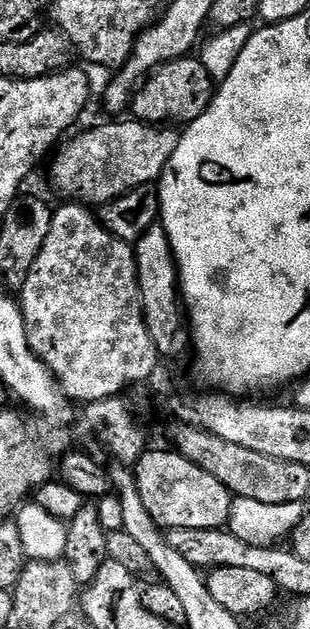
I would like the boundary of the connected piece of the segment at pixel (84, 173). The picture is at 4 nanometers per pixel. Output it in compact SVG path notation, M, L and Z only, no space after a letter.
M126 118L122 124L101 124L98 128L89 128L86 132L79 133L70 144L60 145L59 151L52 157L54 160L49 168L49 184L59 195L65 196L61 198L66 201L86 206L106 204L127 190L156 185L171 162L171 154L175 154L178 139L176 127L142 124L140 120L132 118Z

